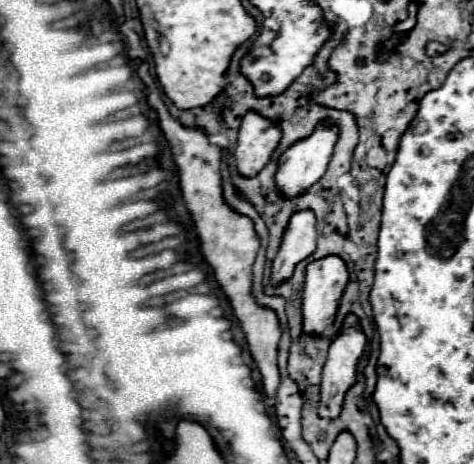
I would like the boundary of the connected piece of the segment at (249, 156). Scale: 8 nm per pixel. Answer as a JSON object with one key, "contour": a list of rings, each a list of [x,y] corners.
{"contour":[[[248,110],[242,118],[236,144],[238,172],[242,176],[256,176],[268,164],[280,138],[282,132],[274,120]]]}

